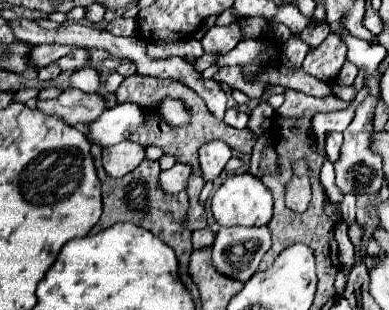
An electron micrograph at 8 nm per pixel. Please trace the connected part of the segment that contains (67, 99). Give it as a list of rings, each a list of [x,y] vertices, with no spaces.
[[[67,88],[59,98],[55,100],[39,100],[37,108],[43,114],[57,116],[59,120],[67,124],[87,124],[95,120],[99,114],[105,112],[105,102],[97,94],[87,94],[77,88]]]

